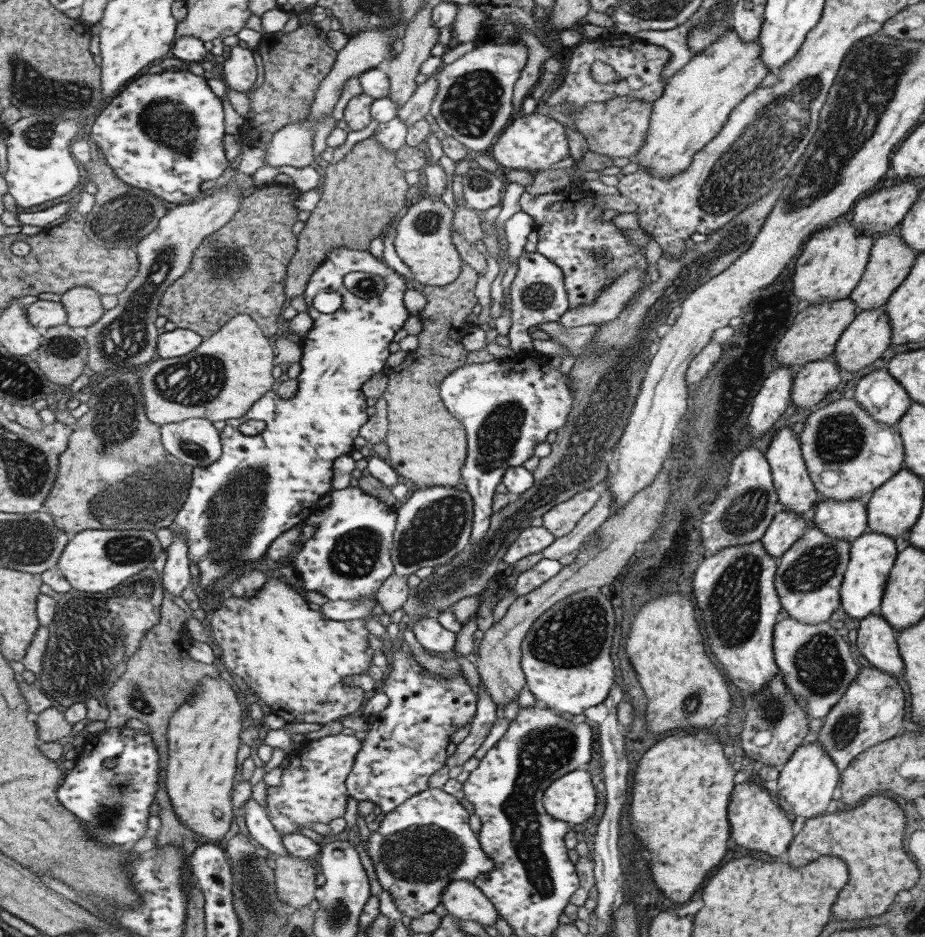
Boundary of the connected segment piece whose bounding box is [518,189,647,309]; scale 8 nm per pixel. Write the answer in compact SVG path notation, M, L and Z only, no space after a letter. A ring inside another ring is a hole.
M577 189L536 195L523 191L518 198L520 210L533 219L536 251L562 271L568 309L593 303L595 292L609 287L631 267L647 267L645 255L628 243L620 228L615 227L610 219L600 221L602 210L594 202L597 202L594 195Z

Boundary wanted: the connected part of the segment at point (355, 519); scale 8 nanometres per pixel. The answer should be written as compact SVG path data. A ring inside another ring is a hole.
M348 486L333 490L330 492L330 502L320 511L314 510L306 518L304 524L313 526L313 534L303 543L300 553L294 556L290 564L303 581L306 591L314 590L326 596L329 601L362 599L363 597L374 599L379 585L392 574L390 549L395 523L395 509L386 506L376 497L363 493L361 489Z

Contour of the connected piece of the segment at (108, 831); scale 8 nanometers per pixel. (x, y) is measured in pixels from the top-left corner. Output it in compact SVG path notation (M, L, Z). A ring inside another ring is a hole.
M121 725L109 727L95 734L84 737L79 756L74 757L75 764L72 770L67 770L63 784L57 788L57 800L63 808L73 812L85 830L89 830L91 836L99 836L103 844L127 844L135 842L149 833L147 820L149 806L154 802L154 795L159 788L159 750L154 748L148 729L137 731ZM104 760L115 761L111 769L102 766Z

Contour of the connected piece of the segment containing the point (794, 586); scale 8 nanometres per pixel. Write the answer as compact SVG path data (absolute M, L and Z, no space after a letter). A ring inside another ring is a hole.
M818 528L805 531L776 563L774 587L782 608L782 615L803 624L826 622L839 606L839 587L848 563L848 540L829 538Z

